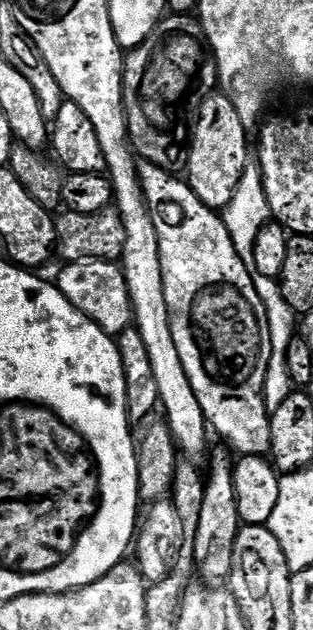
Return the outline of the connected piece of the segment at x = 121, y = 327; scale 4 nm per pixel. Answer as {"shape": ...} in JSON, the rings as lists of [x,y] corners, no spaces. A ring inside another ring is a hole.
{"shape":[[[81,258],[75,262],[66,262],[56,277],[56,285],[64,296],[78,310],[84,312],[100,327],[105,334],[117,336],[126,330],[132,322],[128,284],[124,272],[117,261],[108,258]]]}

